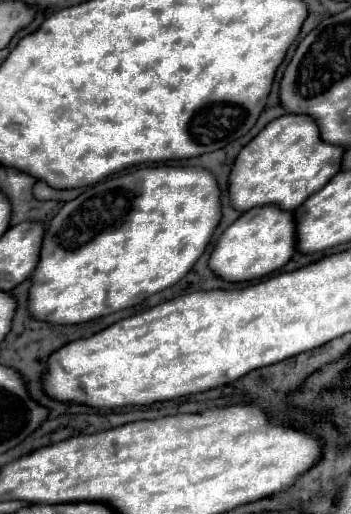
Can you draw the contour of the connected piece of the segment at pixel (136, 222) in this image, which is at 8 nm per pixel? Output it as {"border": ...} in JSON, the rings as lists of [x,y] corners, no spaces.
{"border":[[[142,167],[86,187],[46,227],[38,267],[32,273],[30,311],[36,319],[74,325],[132,307],[178,283],[206,251],[222,219],[220,185],[204,167]]]}

